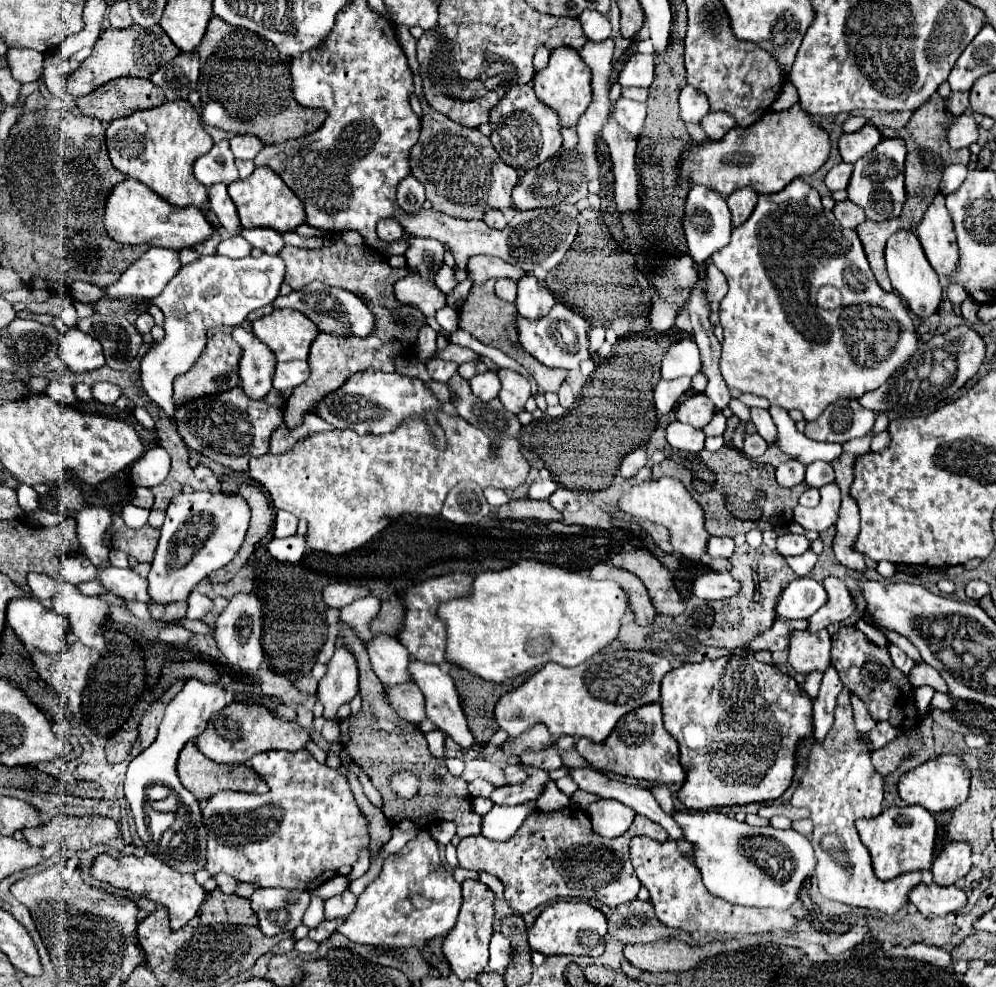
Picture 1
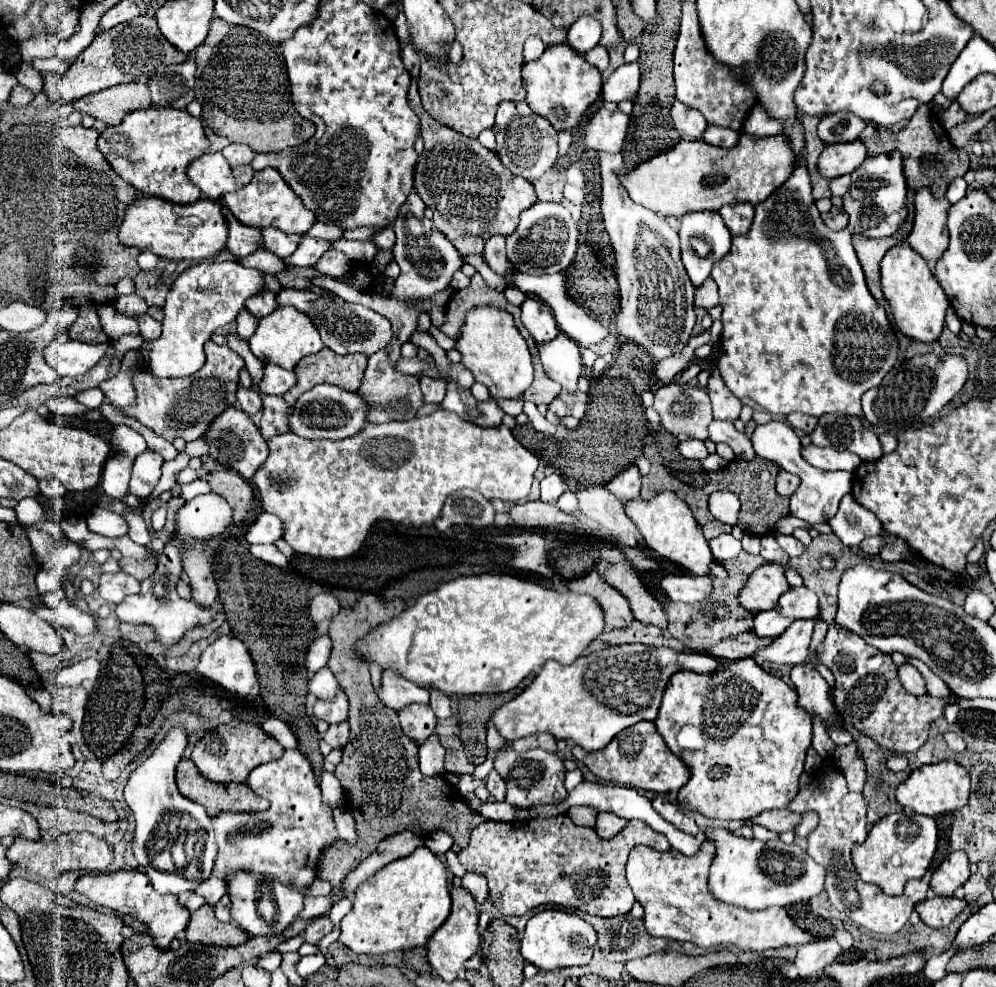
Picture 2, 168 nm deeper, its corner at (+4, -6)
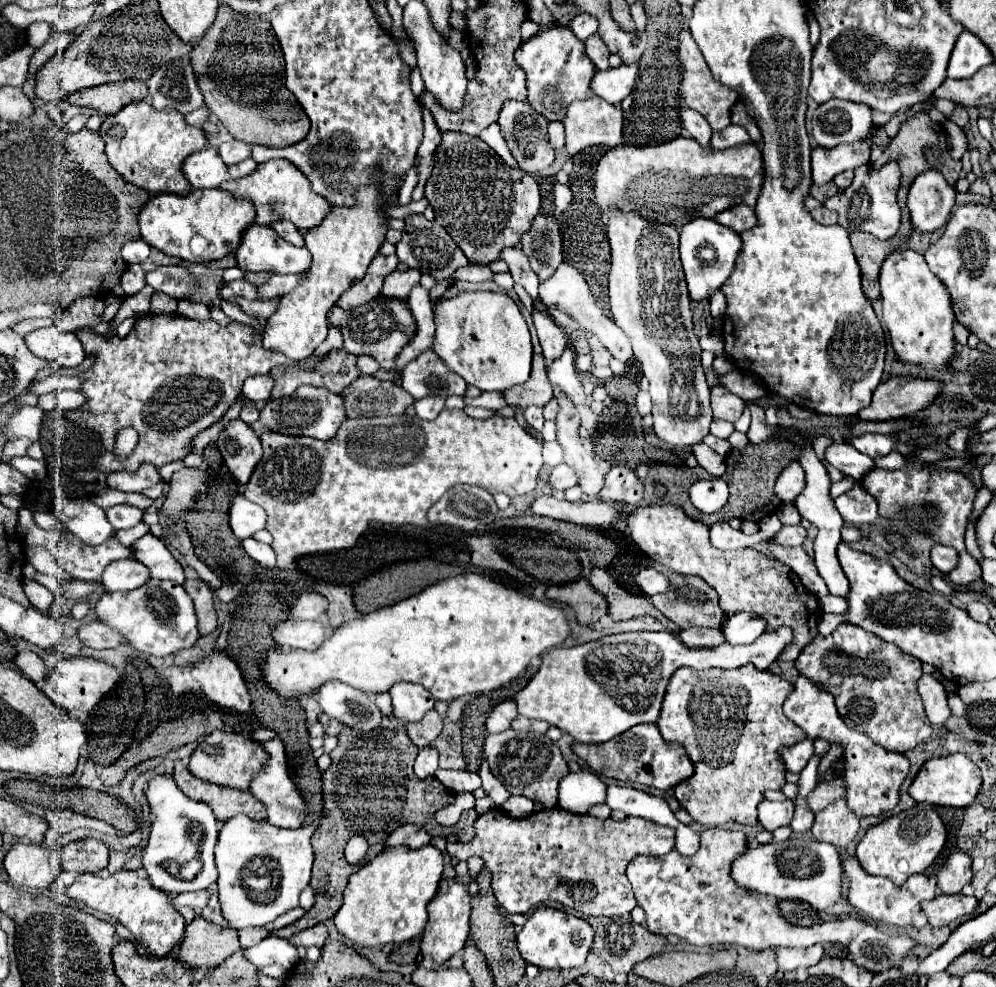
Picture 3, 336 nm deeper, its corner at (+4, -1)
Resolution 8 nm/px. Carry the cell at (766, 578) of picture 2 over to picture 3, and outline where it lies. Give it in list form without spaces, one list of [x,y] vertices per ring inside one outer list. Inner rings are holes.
[[[655,504],[645,508],[635,508],[627,516],[631,540],[655,562],[663,564],[665,568],[691,574],[703,578],[709,586],[713,586],[719,594],[719,606],[727,614],[735,612],[755,612],[757,616],[765,618],[765,632],[775,632],[781,626],[791,628],[793,642],[779,654],[779,660],[793,662],[801,650],[819,634],[817,620],[819,620],[819,602],[817,596],[807,592],[801,584],[799,576],[793,576],[793,570],[779,560],[765,556],[753,548],[739,548],[723,552],[709,542],[709,526],[699,524],[685,516],[679,506],[673,504]]]

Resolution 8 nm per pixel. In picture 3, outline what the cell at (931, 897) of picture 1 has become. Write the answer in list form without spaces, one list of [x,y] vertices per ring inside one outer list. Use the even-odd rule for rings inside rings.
[[[941,894],[935,900],[921,904],[921,908],[923,908],[923,912],[933,928],[947,926],[949,922],[975,912],[977,906],[979,906],[979,902],[975,896],[967,898],[963,894],[953,894],[953,896]]]

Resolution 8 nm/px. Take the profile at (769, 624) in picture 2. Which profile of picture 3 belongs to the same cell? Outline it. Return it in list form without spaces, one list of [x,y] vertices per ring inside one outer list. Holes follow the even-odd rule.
[[[739,612],[733,616],[727,616],[723,622],[721,634],[727,644],[739,646],[739,644],[751,644],[755,638],[759,638],[765,630],[765,622],[753,614]]]

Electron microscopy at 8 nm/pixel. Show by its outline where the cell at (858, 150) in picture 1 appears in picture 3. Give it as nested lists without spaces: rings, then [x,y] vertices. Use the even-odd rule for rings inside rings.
[[[867,142],[839,144],[835,148],[815,148],[811,152],[811,170],[813,184],[827,184],[843,170],[855,170],[863,164],[869,164],[871,148]]]

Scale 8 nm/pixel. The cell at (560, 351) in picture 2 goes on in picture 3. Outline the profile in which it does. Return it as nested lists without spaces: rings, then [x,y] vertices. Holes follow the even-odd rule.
[[[567,348],[561,358],[553,360],[547,368],[547,374],[549,374],[549,380],[551,384],[563,388],[573,402],[581,404],[585,402],[585,392],[583,392],[583,386],[579,382],[579,374],[575,370],[575,352],[571,348]]]

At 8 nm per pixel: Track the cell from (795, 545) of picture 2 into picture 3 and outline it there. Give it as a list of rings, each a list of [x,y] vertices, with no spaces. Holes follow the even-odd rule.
[[[799,524],[799,526],[783,526],[777,534],[775,534],[775,542],[781,546],[801,546],[807,538],[807,530]]]

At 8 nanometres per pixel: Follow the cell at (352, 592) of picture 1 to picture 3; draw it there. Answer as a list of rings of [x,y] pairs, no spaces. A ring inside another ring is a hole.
[[[303,592],[291,606],[289,616],[301,620],[317,620],[327,610],[327,598],[315,592]]]

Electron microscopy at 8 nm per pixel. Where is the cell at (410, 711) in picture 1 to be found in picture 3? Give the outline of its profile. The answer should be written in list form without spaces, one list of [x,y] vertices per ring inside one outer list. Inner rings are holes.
[[[431,710],[431,712],[425,714],[425,718],[421,722],[407,724],[405,728],[407,728],[407,734],[413,740],[413,744],[417,748],[425,748],[425,746],[429,746],[441,734],[443,718],[435,710]]]

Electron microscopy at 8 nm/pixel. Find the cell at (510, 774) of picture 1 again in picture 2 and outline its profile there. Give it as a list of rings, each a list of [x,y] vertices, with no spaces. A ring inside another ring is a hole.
[[[493,769],[491,773],[489,773],[489,777],[487,777],[487,789],[489,789],[489,793],[497,799],[497,801],[503,801],[505,799],[505,781],[503,781],[503,777]]]

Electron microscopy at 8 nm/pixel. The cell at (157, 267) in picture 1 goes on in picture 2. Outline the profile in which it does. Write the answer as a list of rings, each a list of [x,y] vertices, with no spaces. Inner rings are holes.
[[[143,251],[143,253],[139,255],[139,267],[141,267],[143,273],[155,271],[157,265],[159,265],[159,261],[161,261],[161,259],[159,259],[155,253],[151,253],[151,251]]]

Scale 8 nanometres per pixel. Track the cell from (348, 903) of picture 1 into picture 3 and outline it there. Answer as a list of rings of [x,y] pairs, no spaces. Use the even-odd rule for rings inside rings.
[[[321,922],[321,924],[317,924],[317,926],[313,926],[313,928],[307,928],[307,930],[303,930],[303,932],[293,934],[289,940],[291,940],[293,946],[305,946],[305,948],[317,946],[317,948],[323,948],[325,942],[329,940],[329,934],[327,934],[325,924]]]

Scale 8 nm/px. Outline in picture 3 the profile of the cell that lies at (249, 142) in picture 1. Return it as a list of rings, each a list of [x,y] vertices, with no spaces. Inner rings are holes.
[[[231,140],[231,142],[225,142],[219,146],[219,156],[223,158],[223,162],[227,166],[231,166],[241,160],[247,160],[251,156],[251,146],[245,142],[239,142],[239,140]]]

